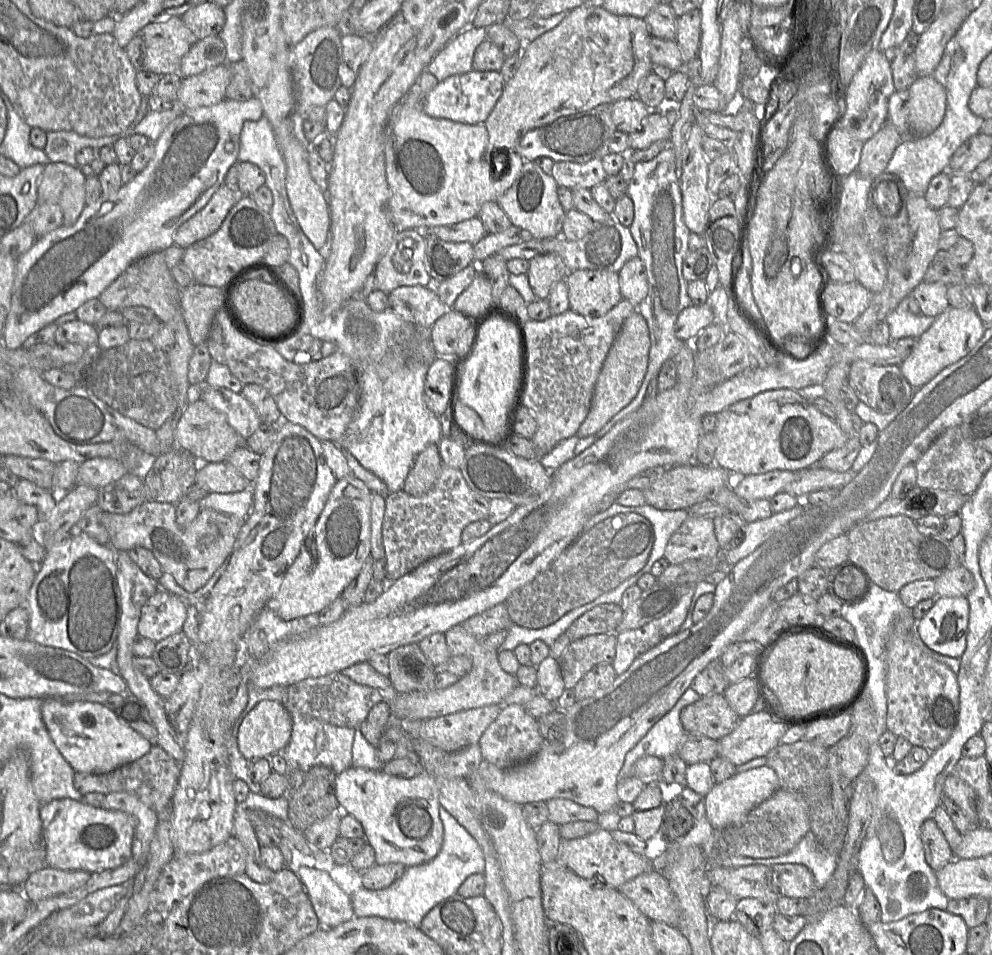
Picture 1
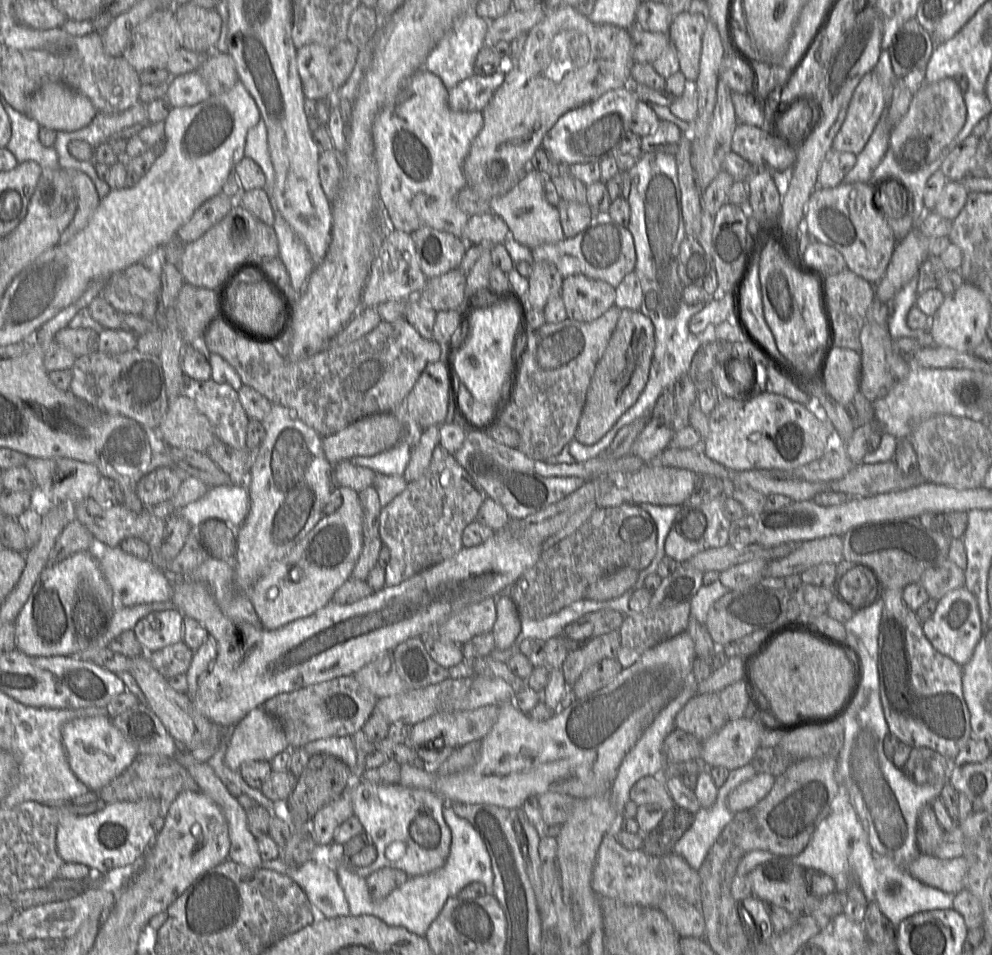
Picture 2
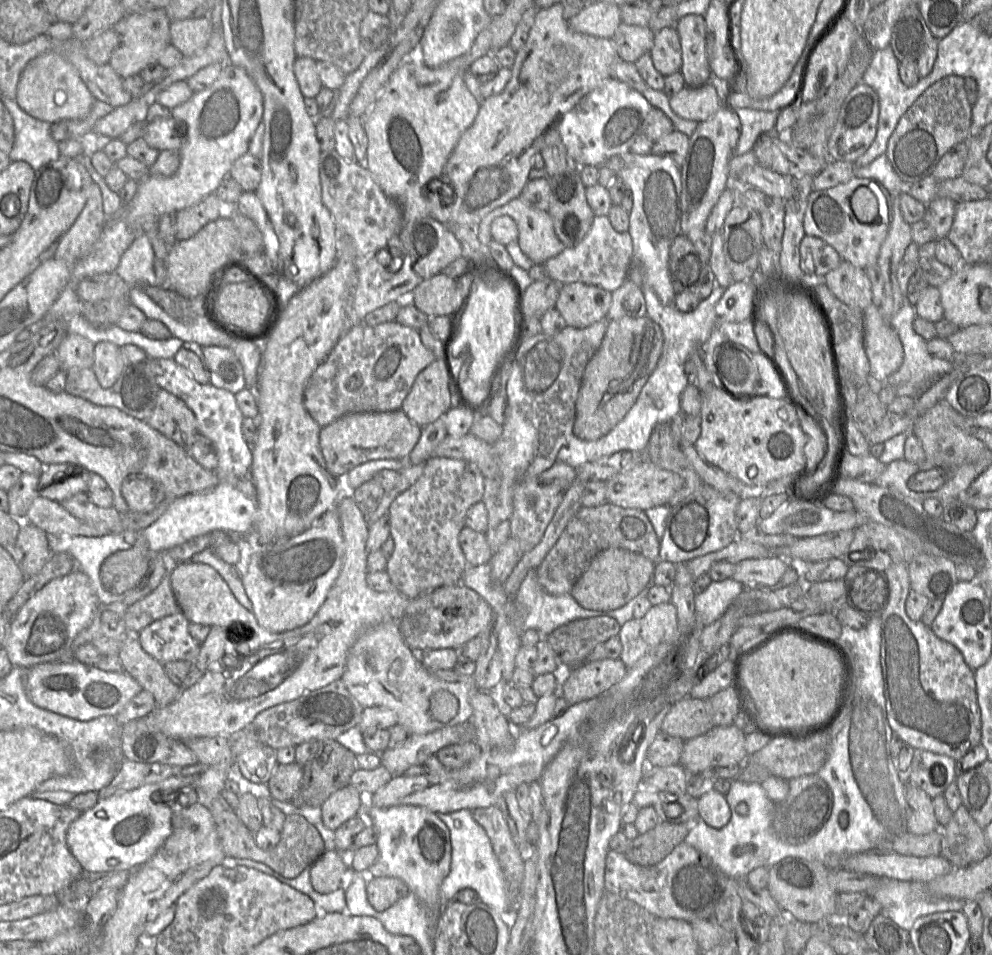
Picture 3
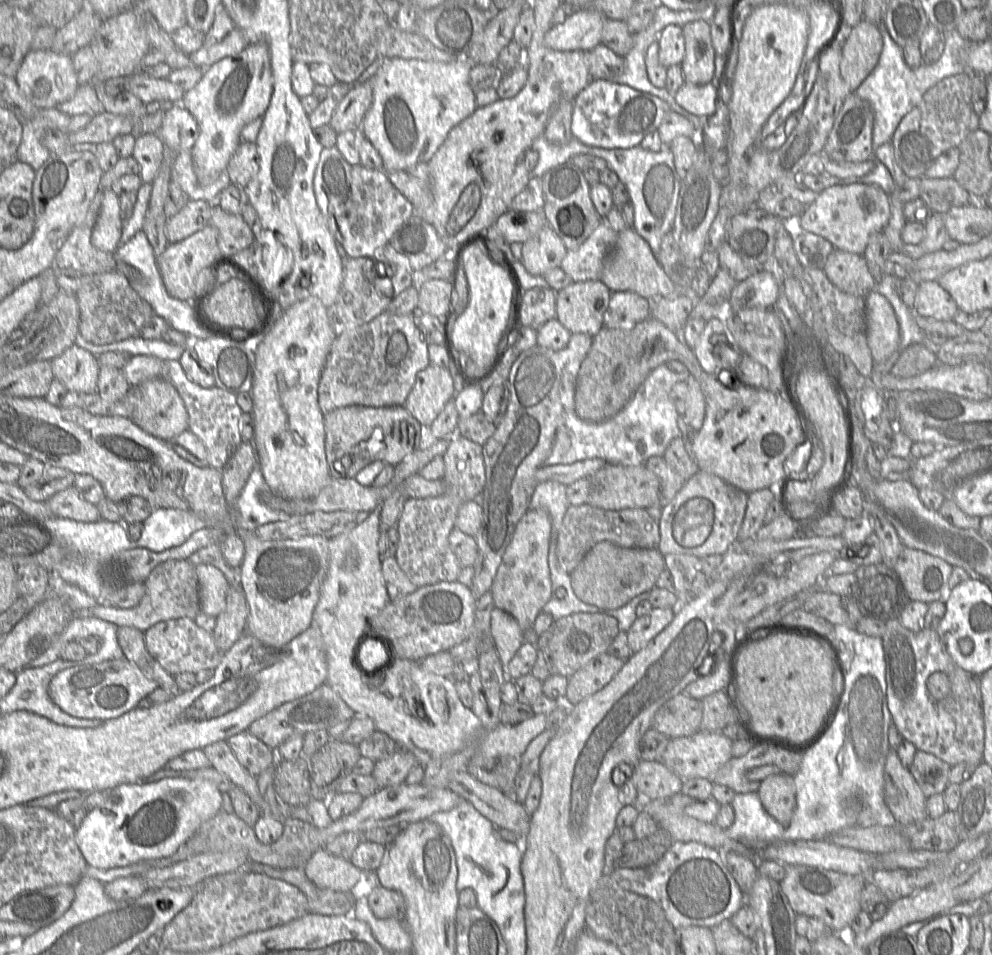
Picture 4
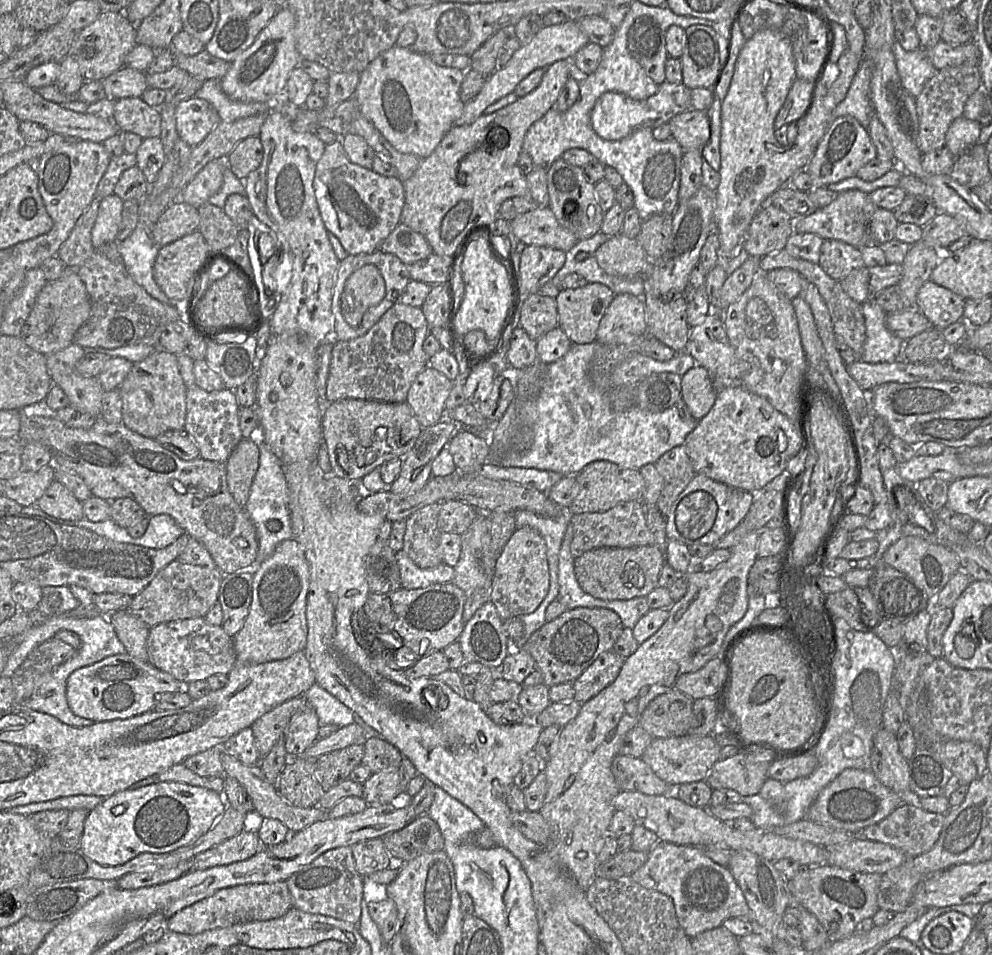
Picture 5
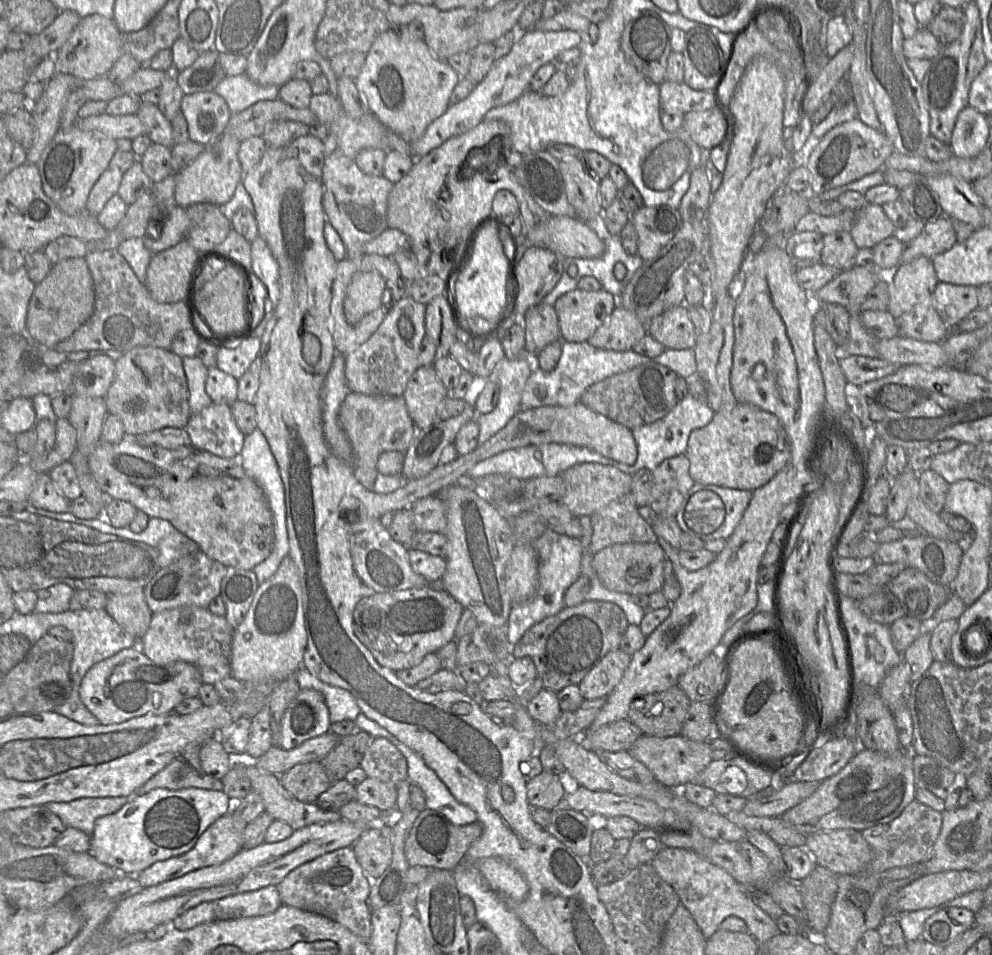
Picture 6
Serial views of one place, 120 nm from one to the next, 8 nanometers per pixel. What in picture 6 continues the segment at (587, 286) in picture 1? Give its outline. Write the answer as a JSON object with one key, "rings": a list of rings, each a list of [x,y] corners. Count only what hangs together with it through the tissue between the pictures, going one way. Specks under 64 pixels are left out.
{"rings":[[[575,289],[557,299],[554,307],[562,341],[588,341],[610,317],[618,300],[609,292]]]}

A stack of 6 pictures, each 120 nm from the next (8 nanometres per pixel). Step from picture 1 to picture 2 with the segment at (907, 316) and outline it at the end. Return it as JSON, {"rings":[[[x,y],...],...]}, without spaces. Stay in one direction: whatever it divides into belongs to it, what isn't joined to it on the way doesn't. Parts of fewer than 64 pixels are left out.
{"rings":[[[918,274],[915,275],[893,299],[889,305],[888,331],[893,340],[901,337],[916,338],[928,329],[913,330],[907,325],[907,315],[915,304]]]}

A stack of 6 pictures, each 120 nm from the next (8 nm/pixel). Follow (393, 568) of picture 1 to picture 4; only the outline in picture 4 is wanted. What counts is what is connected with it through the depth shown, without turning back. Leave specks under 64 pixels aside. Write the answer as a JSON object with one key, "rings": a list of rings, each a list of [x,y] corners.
{"rings":[[[461,435],[450,438],[448,448],[443,454],[445,472],[442,480],[446,491],[437,497],[407,499],[396,523],[399,533],[396,561],[418,588],[458,580],[462,567],[449,546],[448,536],[455,527],[460,506],[477,500],[485,485],[483,446]]]}

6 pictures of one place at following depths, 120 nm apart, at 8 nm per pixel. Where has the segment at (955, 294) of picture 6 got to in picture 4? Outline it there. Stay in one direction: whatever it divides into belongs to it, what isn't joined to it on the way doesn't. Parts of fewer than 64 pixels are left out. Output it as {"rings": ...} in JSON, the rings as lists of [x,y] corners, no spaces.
{"rings":[[[930,280],[919,283],[913,311],[916,316],[952,321],[958,307],[937,280]]]}

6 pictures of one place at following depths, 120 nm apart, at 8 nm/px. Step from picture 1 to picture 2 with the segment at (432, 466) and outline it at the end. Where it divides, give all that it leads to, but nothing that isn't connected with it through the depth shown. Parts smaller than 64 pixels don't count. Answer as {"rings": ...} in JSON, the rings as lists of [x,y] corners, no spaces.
{"rings":[[[439,425],[424,429],[418,443],[411,452],[410,460],[403,474],[409,484],[417,480],[428,468],[434,448],[439,444]]]}

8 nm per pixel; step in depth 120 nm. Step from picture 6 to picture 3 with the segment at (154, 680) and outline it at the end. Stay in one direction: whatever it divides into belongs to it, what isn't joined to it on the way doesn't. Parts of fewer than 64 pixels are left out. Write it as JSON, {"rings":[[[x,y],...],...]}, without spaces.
{"rings":[[[75,659],[35,665],[28,669],[26,677],[26,693],[35,706],[78,720],[115,716],[142,690],[141,685],[126,672],[104,671]]]}

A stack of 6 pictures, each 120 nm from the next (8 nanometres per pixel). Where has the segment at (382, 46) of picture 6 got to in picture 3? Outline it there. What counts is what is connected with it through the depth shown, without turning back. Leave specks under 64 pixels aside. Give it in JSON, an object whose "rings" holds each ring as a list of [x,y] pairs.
{"rings":[[[488,28],[482,30],[471,49],[438,67],[428,67],[421,59],[420,45],[412,56],[406,56],[390,75],[376,102],[363,117],[363,127],[368,138],[366,168],[371,172],[383,192],[396,201],[401,208],[403,224],[430,216],[426,191],[435,191],[436,186],[428,187],[429,182],[444,173],[446,162],[461,135],[474,122],[480,102],[469,91],[464,74],[478,58],[492,53],[492,34]]]}

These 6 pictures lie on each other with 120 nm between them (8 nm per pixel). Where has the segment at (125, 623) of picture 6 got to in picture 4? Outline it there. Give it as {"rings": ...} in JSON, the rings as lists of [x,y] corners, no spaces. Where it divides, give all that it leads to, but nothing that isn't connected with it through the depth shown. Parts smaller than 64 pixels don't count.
{"rings":[[[121,626],[117,629],[117,639],[128,661],[135,664],[147,677],[156,681],[159,687],[170,694],[179,692],[174,676],[148,652],[144,632],[133,627]]]}

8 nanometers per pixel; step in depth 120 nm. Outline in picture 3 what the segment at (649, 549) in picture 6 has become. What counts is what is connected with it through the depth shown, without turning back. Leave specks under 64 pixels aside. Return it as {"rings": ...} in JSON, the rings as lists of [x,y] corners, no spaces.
{"rings":[[[608,548],[599,552],[587,570],[574,584],[571,595],[579,605],[588,610],[609,611],[624,606],[651,583],[655,562],[645,556],[625,549]]]}

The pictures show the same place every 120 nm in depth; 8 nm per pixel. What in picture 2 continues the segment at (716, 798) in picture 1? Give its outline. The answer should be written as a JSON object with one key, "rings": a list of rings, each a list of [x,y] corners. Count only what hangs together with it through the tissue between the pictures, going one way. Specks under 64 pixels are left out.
{"rings":[[[756,773],[729,794],[728,809],[736,814],[755,806],[770,792],[775,783],[775,778],[767,773]]]}

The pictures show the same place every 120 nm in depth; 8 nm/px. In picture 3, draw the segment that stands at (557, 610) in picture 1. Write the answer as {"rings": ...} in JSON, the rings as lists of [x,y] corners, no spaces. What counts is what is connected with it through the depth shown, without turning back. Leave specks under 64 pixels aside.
{"rings":[[[609,503],[581,507],[561,533],[558,541],[535,569],[537,581],[548,594],[571,593],[574,584],[587,570],[593,558],[608,548],[625,549],[658,562],[660,542],[645,511],[623,508]]]}

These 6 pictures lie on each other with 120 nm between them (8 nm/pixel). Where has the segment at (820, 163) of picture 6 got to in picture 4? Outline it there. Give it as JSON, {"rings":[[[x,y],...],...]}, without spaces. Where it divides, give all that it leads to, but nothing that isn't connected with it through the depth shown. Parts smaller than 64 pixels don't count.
{"rings":[[[849,93],[835,118],[823,151],[835,161],[863,162],[873,158],[874,113],[870,102]]]}

